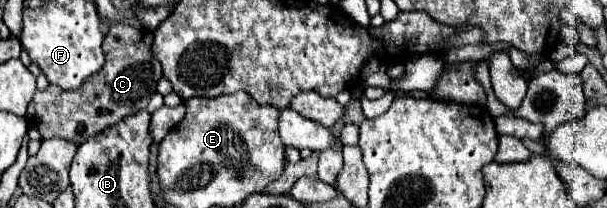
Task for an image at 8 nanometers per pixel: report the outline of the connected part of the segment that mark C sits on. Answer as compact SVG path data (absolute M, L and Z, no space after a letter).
M112 26L102 48L106 54L104 68L90 76L78 90L62 90L54 84L42 92L36 90L26 112L28 126L38 128L44 138L66 138L74 144L82 144L96 132L148 106L162 78L160 62L152 56L152 34L144 34L144 30L132 26Z

